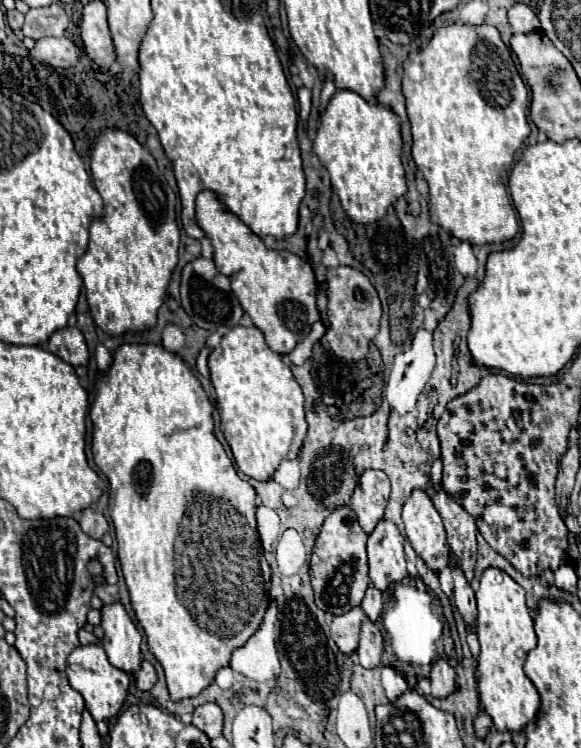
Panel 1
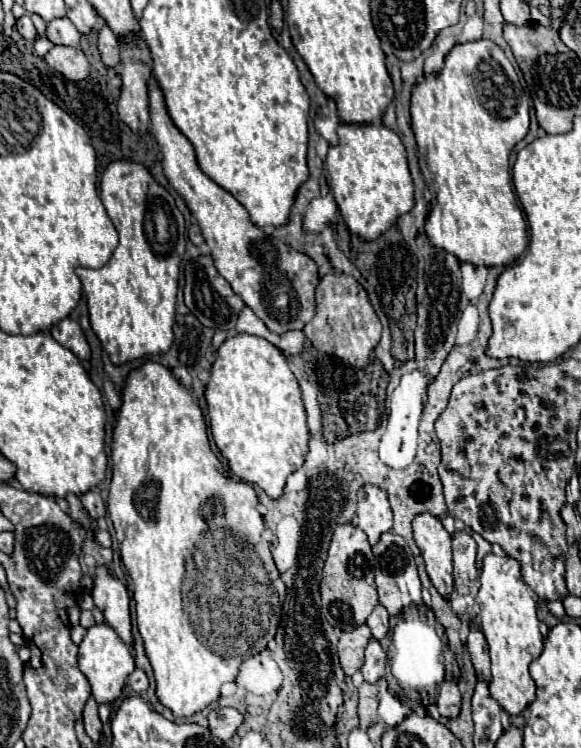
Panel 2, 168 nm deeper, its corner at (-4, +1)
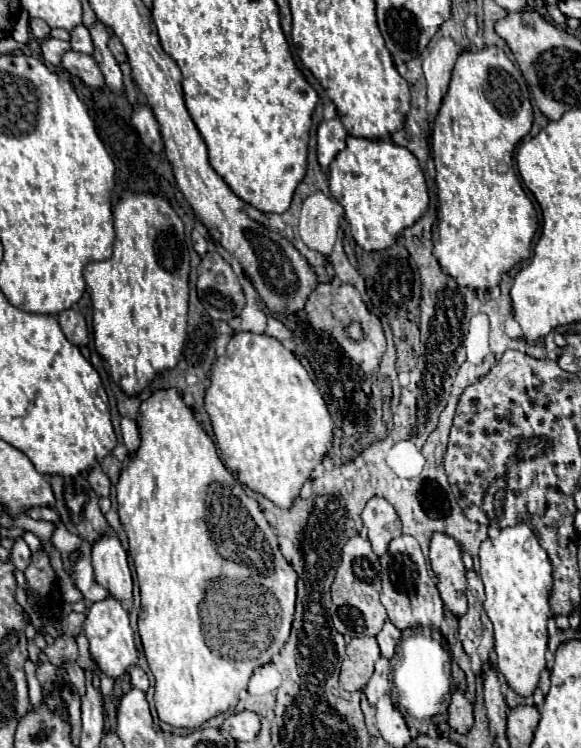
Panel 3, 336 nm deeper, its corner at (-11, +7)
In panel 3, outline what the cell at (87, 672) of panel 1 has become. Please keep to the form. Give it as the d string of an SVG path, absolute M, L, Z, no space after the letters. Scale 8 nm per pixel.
M108 595L104 601L98 601L88 609L88 619L84 623L84 633L90 641L92 659L96 661L98 669L102 673L106 673L110 679L118 679L132 665L138 663L138 651L136 651L136 645L134 645L134 631L130 627L128 613L122 609L120 601L116 601L114 597Z

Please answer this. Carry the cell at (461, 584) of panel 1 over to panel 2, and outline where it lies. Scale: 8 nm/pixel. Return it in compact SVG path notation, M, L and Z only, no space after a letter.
M479 625L477 627L469 627L469 641L467 641L467 649L471 655L471 663L477 671L477 675L489 683L491 681L491 671L489 671L489 653L487 653L487 643L485 643L485 635L481 633Z

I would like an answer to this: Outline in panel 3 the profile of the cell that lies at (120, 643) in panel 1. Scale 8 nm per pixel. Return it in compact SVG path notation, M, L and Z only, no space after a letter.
M114 533L102 537L92 547L92 567L96 581L120 603L132 601L132 575L126 551Z

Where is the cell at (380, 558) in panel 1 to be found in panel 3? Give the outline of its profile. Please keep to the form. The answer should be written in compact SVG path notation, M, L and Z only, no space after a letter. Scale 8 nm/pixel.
M410 535L396 537L388 547L388 553L384 557L380 557L380 565L382 565L382 571L380 571L380 577L382 577L380 601L388 611L388 619L398 629L418 627L418 625L428 625L428 627L438 629L440 621L444 617L442 599L440 599L440 593L438 593L434 581L428 575L426 559L420 551L418 541Z

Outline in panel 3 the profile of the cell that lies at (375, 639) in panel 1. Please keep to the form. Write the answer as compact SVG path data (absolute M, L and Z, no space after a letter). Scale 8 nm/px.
M380 657L376 661L376 669L374 675L370 677L364 693L370 701L370 705L376 705L376 701L390 691L390 661L386 657Z

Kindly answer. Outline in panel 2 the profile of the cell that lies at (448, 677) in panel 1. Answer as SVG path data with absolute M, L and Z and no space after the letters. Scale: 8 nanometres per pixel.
M445 681L441 685L439 697L437 697L437 709L441 713L441 717L447 719L455 719L461 711L461 693L457 689L457 683L453 681Z

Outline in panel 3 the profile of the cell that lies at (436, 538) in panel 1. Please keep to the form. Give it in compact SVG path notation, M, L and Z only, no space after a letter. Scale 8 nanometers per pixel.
M432 533L430 539L430 567L436 577L436 587L444 605L456 615L466 613L466 569L462 551L454 537L446 533Z

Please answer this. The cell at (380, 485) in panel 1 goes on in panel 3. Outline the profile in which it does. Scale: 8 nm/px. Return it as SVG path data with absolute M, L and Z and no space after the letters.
M374 495L366 503L362 511L362 521L368 529L368 539L376 555L384 555L388 551L390 541L398 537L402 529L396 509L380 495Z

